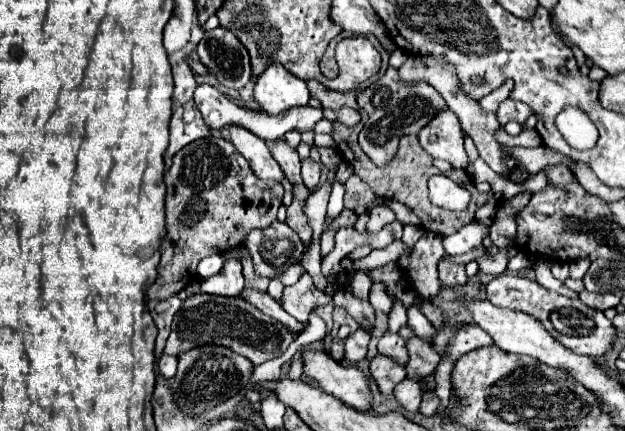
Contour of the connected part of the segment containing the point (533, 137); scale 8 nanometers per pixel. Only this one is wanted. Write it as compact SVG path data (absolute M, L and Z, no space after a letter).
M503 128L497 130L494 134L496 140L500 144L507 145L509 147L538 147L543 144L541 136L538 132L533 130L522 130L519 135L512 137L505 133Z

